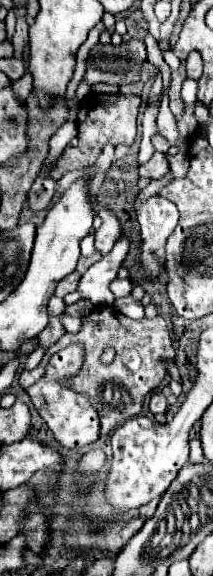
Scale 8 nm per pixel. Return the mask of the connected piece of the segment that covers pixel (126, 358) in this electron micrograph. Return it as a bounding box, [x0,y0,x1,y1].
[60,307,174,435]

